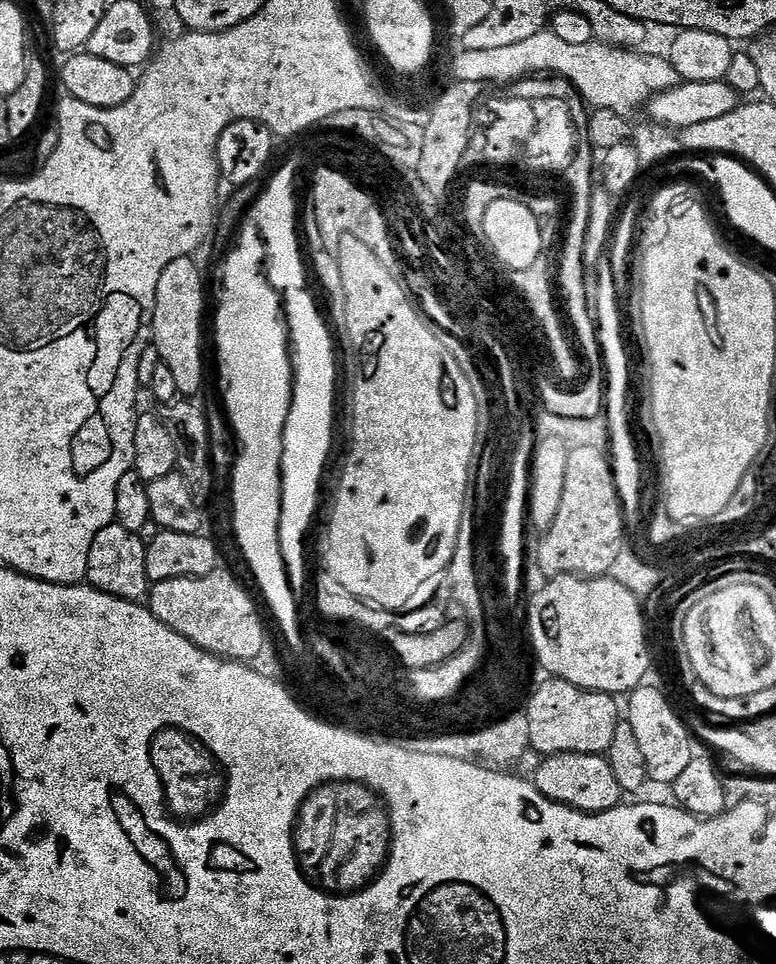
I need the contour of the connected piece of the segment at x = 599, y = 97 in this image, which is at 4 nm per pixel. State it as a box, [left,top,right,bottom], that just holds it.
[452,30,678,117]

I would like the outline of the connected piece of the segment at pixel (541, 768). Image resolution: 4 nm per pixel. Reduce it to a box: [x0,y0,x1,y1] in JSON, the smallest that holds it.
[534,754,626,812]

